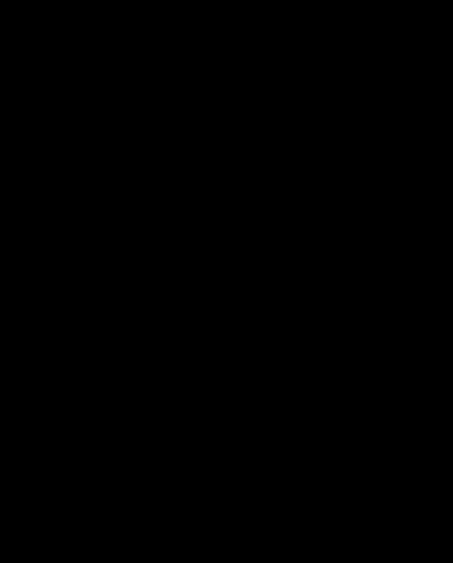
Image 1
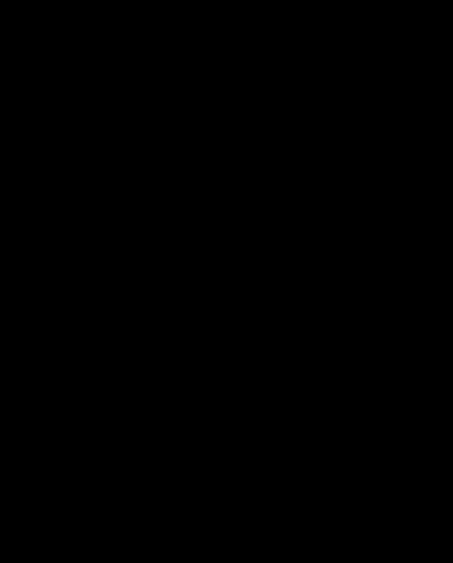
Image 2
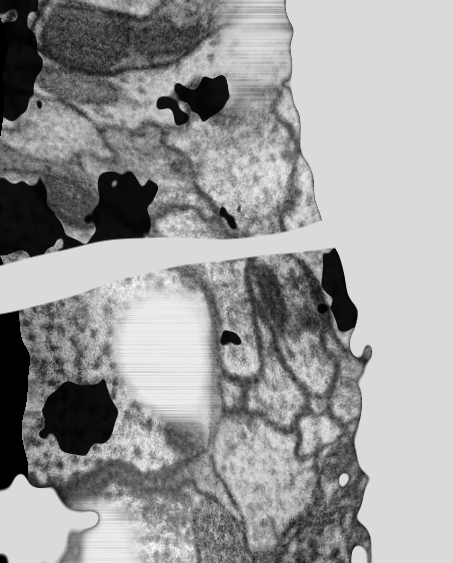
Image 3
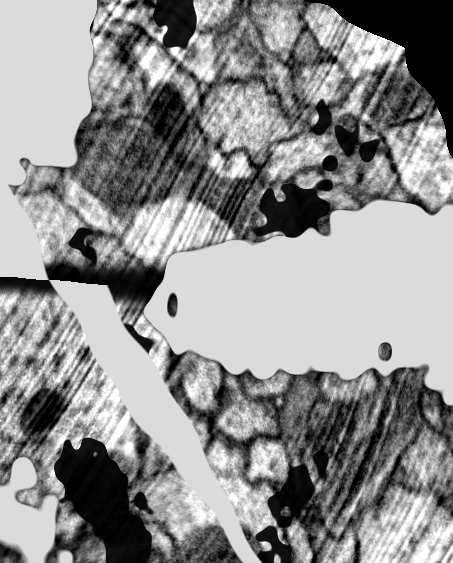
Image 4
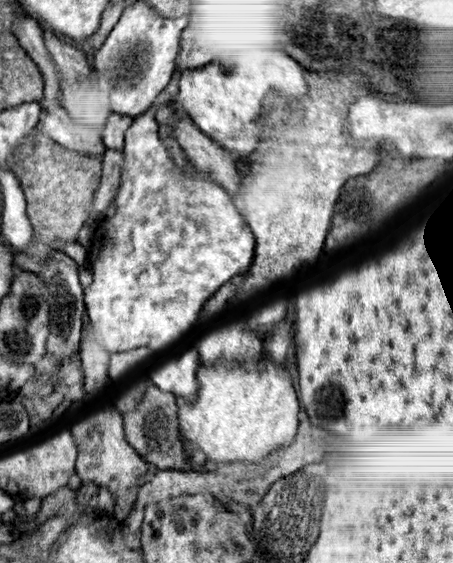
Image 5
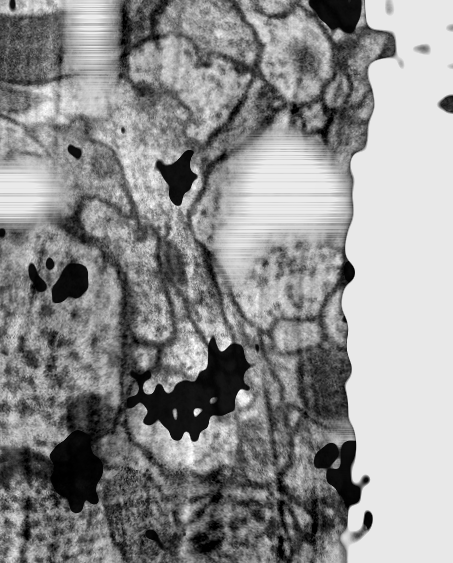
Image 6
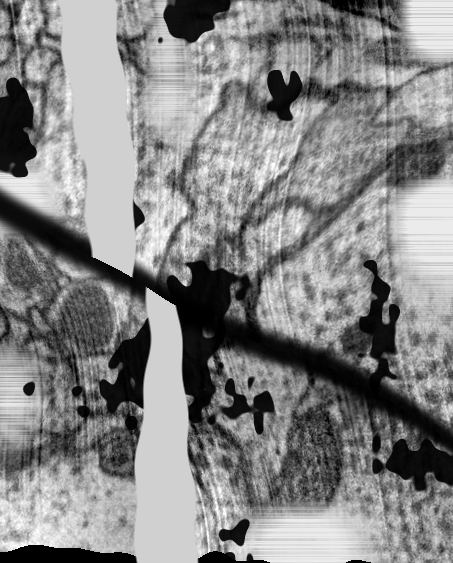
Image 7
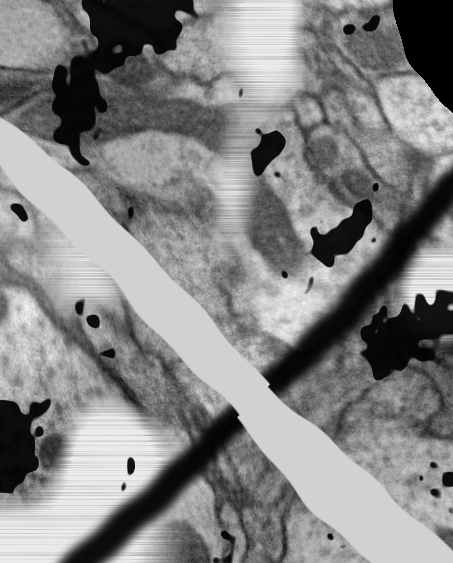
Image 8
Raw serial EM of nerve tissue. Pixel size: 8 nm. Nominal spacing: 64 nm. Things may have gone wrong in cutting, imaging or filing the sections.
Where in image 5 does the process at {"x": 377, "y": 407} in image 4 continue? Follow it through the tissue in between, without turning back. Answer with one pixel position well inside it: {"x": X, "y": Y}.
{"x": 100, "y": 452}

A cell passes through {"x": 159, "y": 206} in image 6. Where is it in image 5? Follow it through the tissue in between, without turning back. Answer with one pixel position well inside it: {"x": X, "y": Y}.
{"x": 289, "y": 196}

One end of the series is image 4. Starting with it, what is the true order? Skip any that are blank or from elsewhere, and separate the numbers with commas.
4, 8, 7, 3, 6, 5

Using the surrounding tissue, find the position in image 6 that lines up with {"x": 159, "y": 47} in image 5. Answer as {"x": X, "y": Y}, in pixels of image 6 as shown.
{"x": 273, "y": 44}

